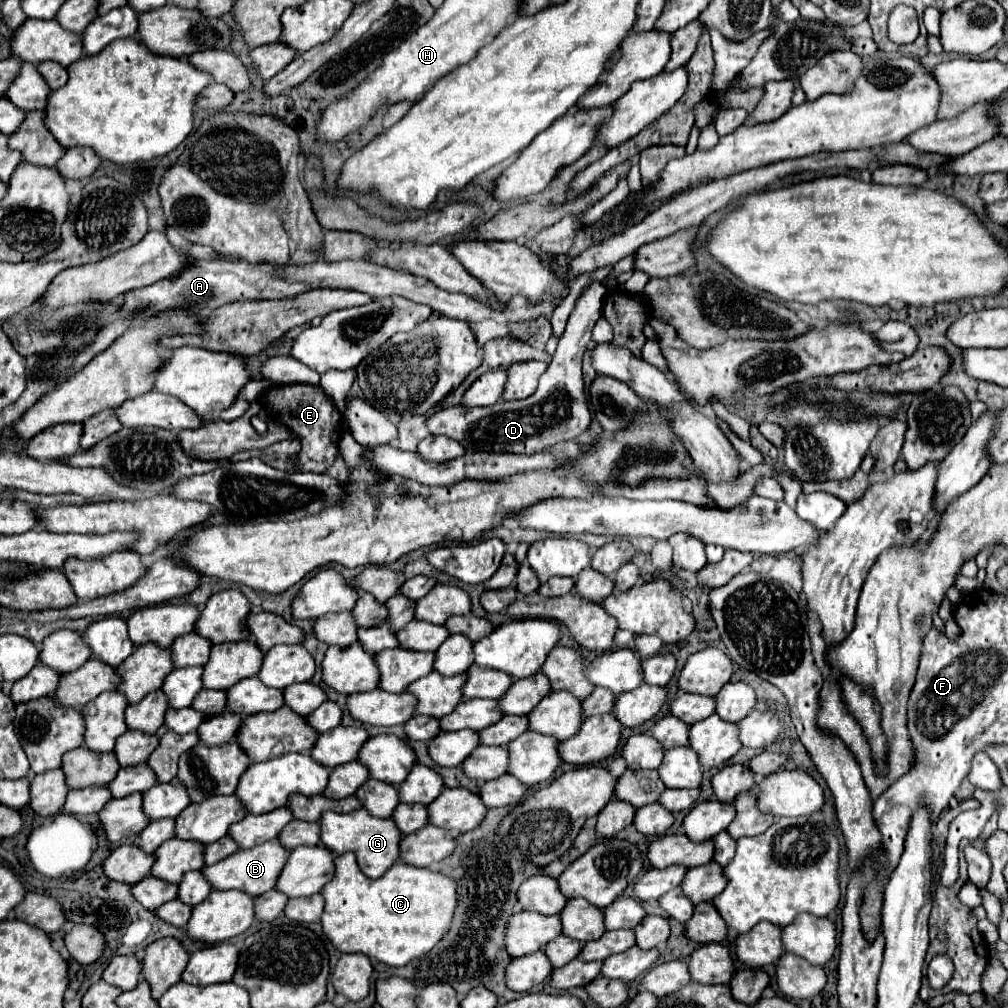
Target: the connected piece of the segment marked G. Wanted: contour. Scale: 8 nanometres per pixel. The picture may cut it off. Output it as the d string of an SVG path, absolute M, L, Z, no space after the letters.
M357 809L357 811L345 813L345 815L335 813L335 811L327 811L321 817L321 841L323 841L323 845L337 855L353 851L357 855L357 863L359 863L361 871L371 879L381 877L399 859L401 839L403 839L403 833L399 831L399 827L395 825L393 819L373 817L365 809Z

